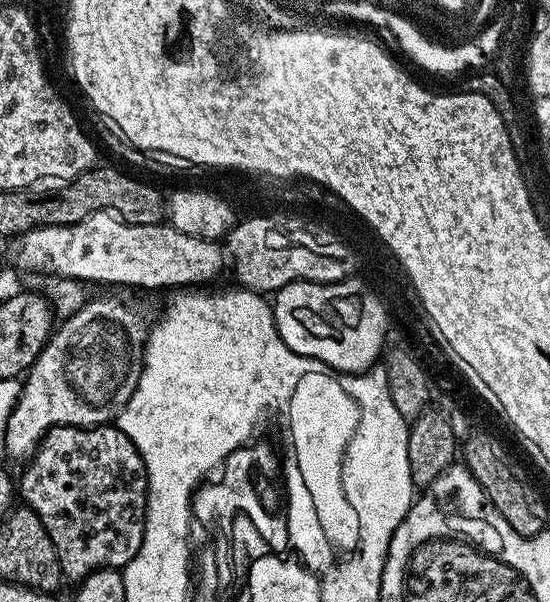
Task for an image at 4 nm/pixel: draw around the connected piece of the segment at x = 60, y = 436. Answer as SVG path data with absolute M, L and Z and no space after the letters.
M118 425L55 426L31 455L23 475L17 478L17 494L45 524L57 552L64 579L82 580L94 570L122 568L141 548L147 511L147 469L137 448Z

